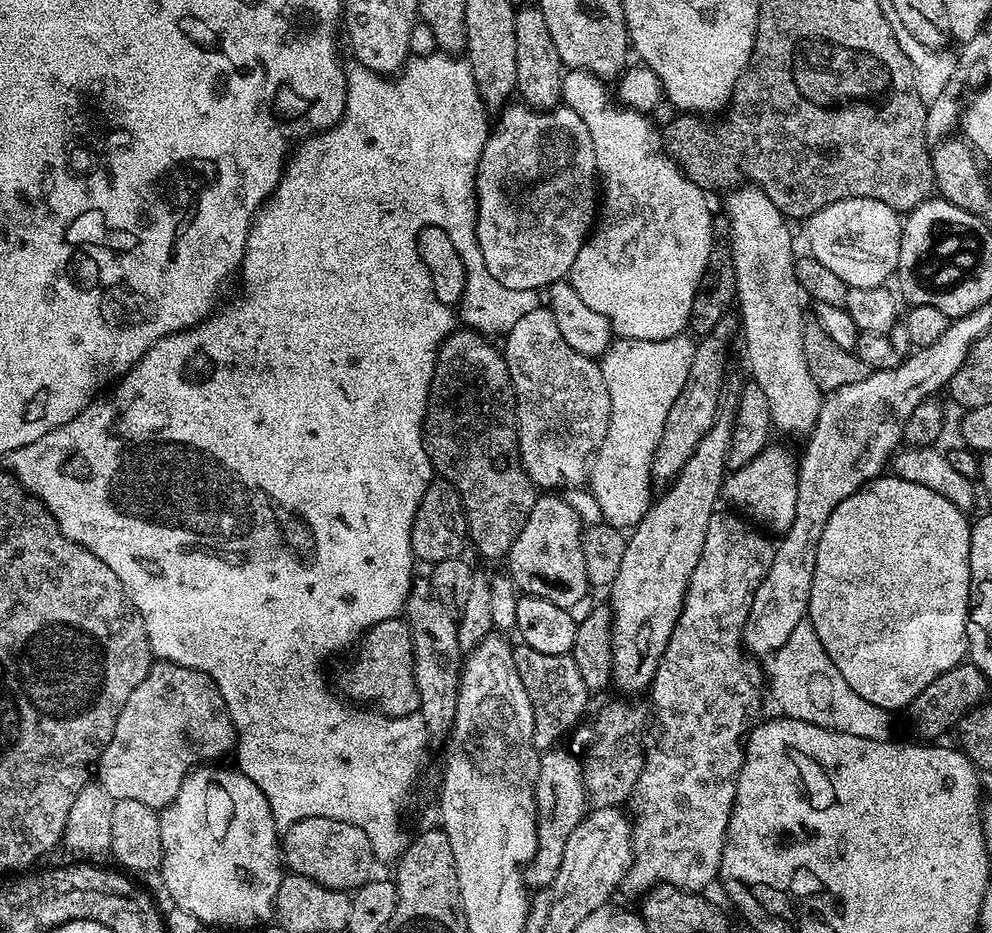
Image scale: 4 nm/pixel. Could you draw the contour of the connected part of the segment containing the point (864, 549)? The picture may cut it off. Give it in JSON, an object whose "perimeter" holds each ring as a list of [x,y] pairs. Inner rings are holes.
{"perimeter":[[[895,474],[877,476],[876,479],[868,481],[857,492],[850,494],[850,498],[846,498],[842,502],[838,502],[838,506],[834,506],[834,514],[830,514],[830,522],[826,522],[826,530],[822,530],[822,538],[818,538],[818,558],[814,562],[814,582],[810,582],[810,602],[808,603],[806,620],[807,623],[814,626],[826,654],[830,654],[830,662],[834,662],[834,666],[838,666],[838,674],[842,674],[842,678],[846,678],[846,683],[850,685],[850,690],[854,690],[854,694],[859,694],[861,698],[866,698],[866,702],[874,702],[874,706],[889,710],[897,710],[896,708],[900,708],[900,710],[907,709],[908,704],[914,702],[914,698],[918,698],[918,694],[922,694],[922,690],[926,690],[926,686],[930,686],[930,682],[934,682],[939,676],[946,674],[946,670],[965,663],[968,656],[968,609],[972,599],[972,575],[970,574],[970,534],[972,533],[972,525],[969,517],[964,516],[967,516],[965,509],[954,506],[954,502],[950,502],[950,498],[942,498],[942,494],[929,490],[927,486],[918,486],[918,482],[906,482],[901,476]]]}

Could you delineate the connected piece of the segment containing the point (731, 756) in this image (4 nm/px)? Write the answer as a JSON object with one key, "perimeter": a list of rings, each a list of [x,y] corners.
{"perimeter":[[[717,511],[710,518],[710,526],[706,526],[702,558],[694,566],[680,617],[652,679],[650,708],[654,713],[656,741],[647,745],[644,769],[630,797],[630,804],[640,808],[640,817],[631,821],[632,864],[624,876],[623,891],[643,894],[658,884],[669,884],[700,894],[720,874],[724,838],[736,797],[736,777],[744,764],[742,741],[761,715],[762,668],[746,655],[742,643],[744,623],[750,614],[752,594],[758,590],[762,578],[766,578],[774,551],[773,541],[764,540],[763,531],[728,512]]]}

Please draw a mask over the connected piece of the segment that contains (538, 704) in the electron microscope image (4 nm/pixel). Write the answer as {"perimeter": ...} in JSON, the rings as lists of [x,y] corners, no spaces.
{"perimeter":[[[523,642],[512,649],[514,666],[518,666],[518,678],[522,678],[522,686],[526,686],[526,694],[530,698],[530,706],[534,710],[534,738],[532,744],[537,752],[543,754],[549,748],[559,745],[560,739],[575,726],[588,704],[590,693],[582,682],[582,674],[578,674],[578,666],[574,666],[571,654],[542,654]]]}

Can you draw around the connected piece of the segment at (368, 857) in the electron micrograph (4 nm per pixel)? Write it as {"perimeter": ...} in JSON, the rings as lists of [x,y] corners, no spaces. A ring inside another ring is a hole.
{"perimeter":[[[302,818],[294,822],[282,836],[282,860],[289,873],[305,876],[339,892],[351,893],[374,876],[370,838],[358,826],[334,822],[334,818]]]}

